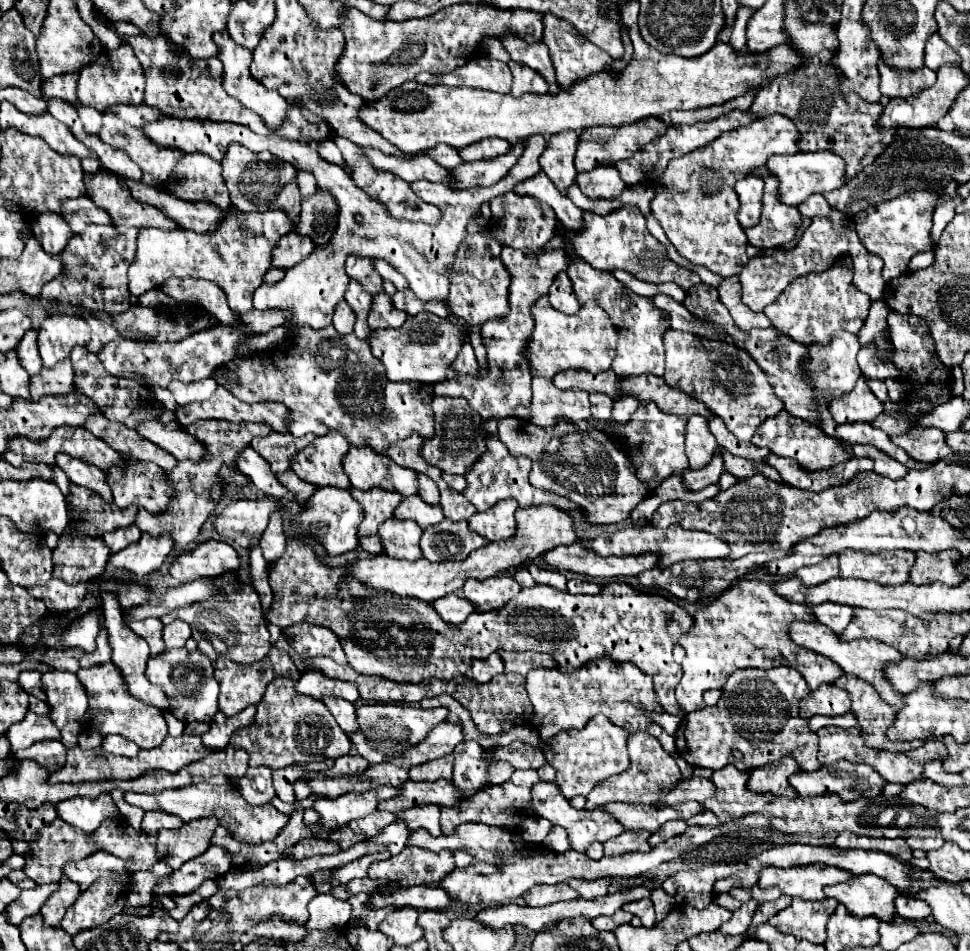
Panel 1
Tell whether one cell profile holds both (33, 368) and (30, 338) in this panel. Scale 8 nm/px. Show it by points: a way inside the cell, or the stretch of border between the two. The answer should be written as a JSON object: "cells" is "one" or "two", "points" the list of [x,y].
{"cells":"one","points":[[24,353]]}

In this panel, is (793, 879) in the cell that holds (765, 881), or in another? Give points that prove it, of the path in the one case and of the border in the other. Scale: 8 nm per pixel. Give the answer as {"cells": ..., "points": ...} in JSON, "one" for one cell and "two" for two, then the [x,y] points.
{"cells":"one","points":[[780,879]]}

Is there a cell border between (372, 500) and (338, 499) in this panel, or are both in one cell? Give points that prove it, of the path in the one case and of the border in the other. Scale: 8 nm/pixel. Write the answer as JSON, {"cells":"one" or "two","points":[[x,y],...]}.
{"cells":"two","points":[[350,491],[350,494],[360,502],[364,513],[364,519],[357,531],[357,537],[359,537]]}

